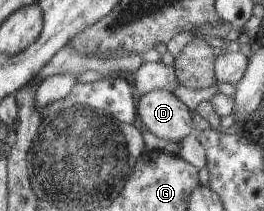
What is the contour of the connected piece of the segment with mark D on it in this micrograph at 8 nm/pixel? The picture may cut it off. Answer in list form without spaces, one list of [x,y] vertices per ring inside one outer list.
[[[156,89],[139,98],[138,115],[144,129],[169,141],[196,134],[193,110],[172,91]]]

